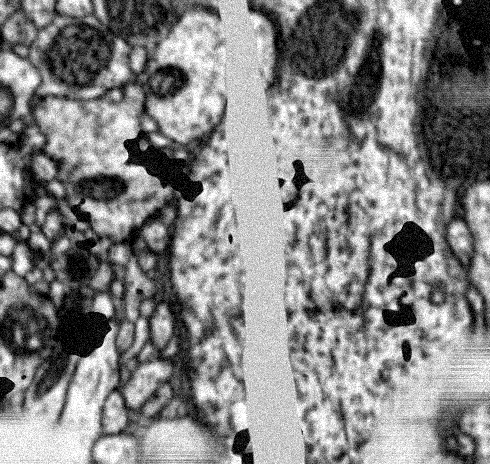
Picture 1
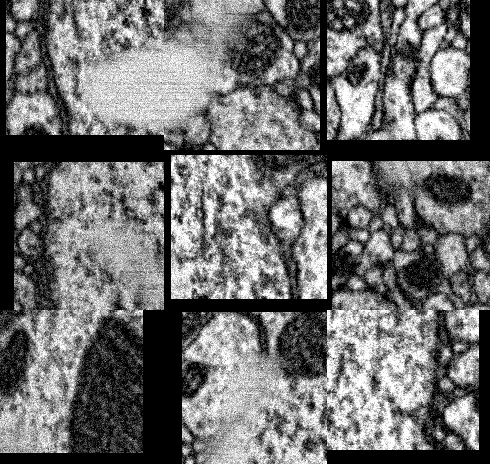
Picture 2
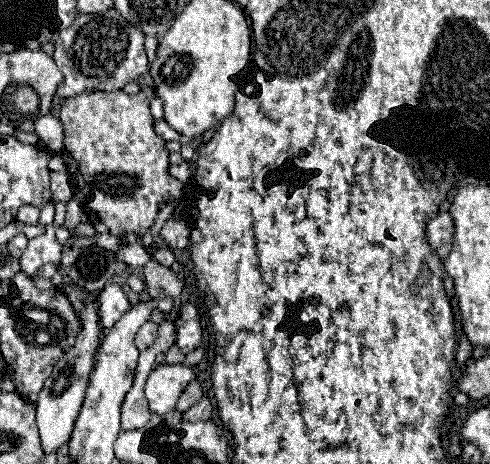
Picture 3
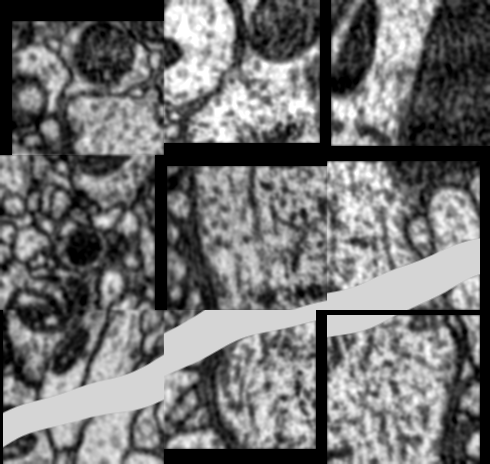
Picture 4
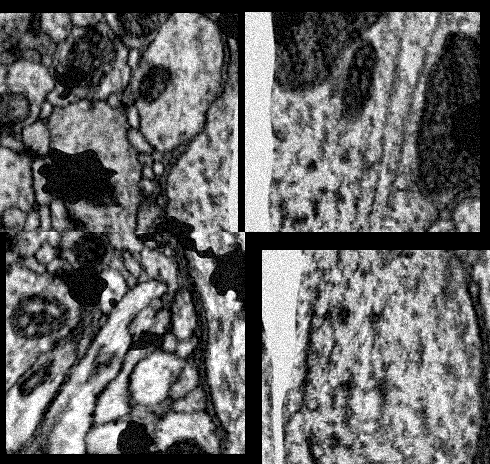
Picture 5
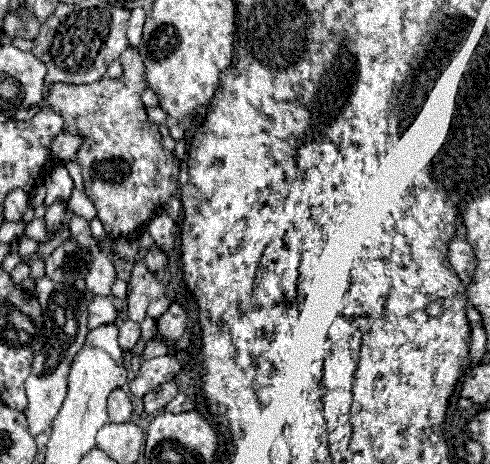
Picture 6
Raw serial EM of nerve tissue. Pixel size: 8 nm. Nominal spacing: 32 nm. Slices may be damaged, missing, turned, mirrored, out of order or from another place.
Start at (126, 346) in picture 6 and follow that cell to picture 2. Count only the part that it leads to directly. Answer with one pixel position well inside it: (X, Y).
(433, 18)

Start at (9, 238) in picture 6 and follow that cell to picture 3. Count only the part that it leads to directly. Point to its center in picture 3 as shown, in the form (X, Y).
(17, 246)

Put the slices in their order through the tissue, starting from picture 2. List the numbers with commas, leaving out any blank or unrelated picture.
2, 5, 3, 4, 1, 6

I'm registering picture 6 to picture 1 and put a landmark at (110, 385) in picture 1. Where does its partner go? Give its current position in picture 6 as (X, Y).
(111, 378)

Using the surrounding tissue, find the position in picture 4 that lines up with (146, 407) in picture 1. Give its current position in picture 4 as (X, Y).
(169, 415)

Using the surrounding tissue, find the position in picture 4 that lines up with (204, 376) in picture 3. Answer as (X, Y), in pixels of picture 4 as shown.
(202, 382)

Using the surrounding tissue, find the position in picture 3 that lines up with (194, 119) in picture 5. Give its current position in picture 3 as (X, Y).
(222, 102)

